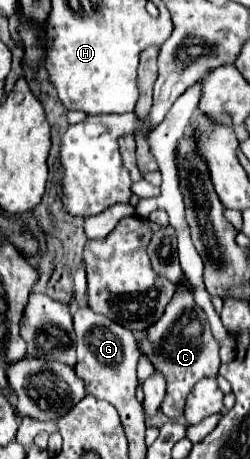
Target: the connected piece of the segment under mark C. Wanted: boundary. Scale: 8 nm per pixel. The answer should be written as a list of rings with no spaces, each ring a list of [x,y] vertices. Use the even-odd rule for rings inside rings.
[[[180,291],[180,295],[174,295],[174,299],[168,303],[164,315],[148,329],[148,337],[142,343],[140,349],[156,371],[164,373],[168,387],[166,387],[166,397],[162,401],[162,413],[168,417],[180,417],[184,409],[184,399],[188,391],[204,377],[218,377],[218,367],[220,367],[220,357],[216,351],[216,341],[212,339],[212,333],[208,331],[208,321],[204,319],[204,311],[192,303],[192,293],[190,291]]]

